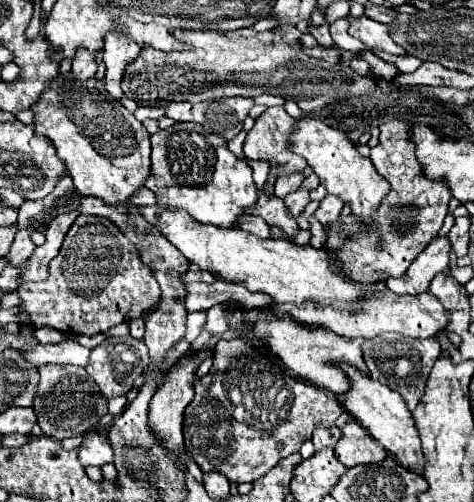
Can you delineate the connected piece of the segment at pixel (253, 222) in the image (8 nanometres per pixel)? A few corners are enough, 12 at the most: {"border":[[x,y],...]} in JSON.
{"border":[[241,216],[238,226],[262,239],[270,227],[259,216]]}

